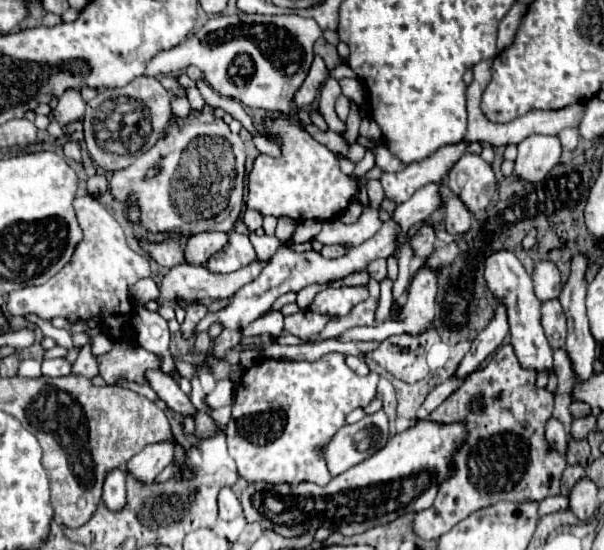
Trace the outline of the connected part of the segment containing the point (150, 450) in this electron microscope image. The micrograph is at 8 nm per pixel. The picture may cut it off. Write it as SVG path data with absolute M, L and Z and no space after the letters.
M151 444L133 456L125 464L125 470L137 482L149 484L171 460L173 460L173 444Z

